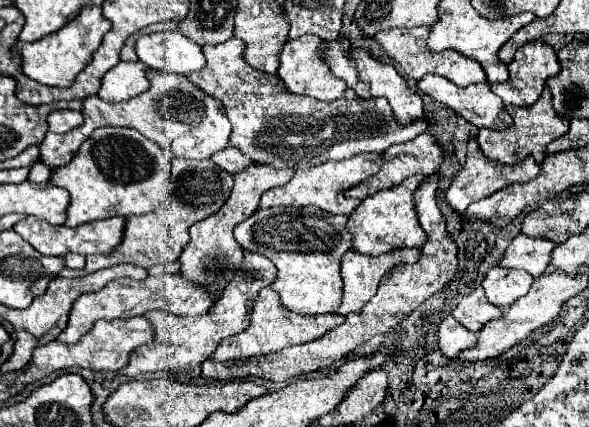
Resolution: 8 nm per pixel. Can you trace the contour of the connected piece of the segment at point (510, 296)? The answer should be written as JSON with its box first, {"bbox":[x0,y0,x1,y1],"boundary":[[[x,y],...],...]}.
{"bbox":[482,268,534,308],"boundary":[[[492,268],[482,286],[486,290],[486,298],[498,306],[498,308],[508,308],[512,302],[516,302],[516,298],[524,296],[530,286],[532,286],[534,278],[524,272],[524,270],[510,270],[510,268]]]}

